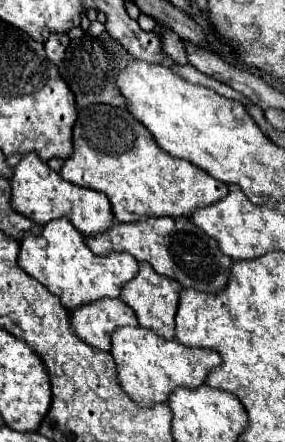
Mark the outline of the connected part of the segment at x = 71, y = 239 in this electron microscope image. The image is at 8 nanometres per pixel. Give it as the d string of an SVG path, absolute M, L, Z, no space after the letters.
M68 218L50 220L38 236L24 232L18 264L26 274L48 286L48 290L52 290L52 294L56 294L68 310L104 296L118 298L122 284L132 280L138 272L138 262L126 252L108 252L106 256L96 256L84 244L84 236L72 226Z

